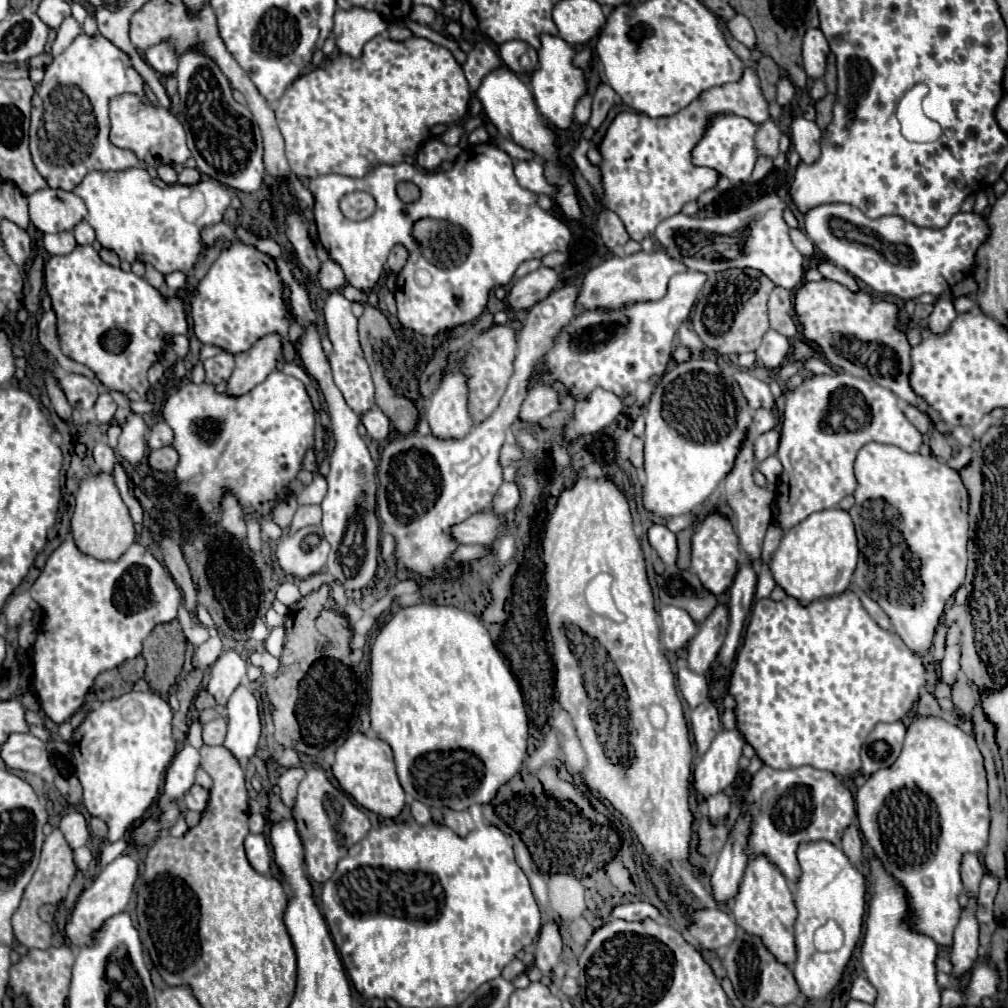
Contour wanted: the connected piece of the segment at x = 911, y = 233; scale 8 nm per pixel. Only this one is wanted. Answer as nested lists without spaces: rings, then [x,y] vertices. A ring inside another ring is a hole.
[[[823,204],[805,214],[807,236],[815,248],[827,254],[837,266],[865,282],[871,290],[891,294],[903,300],[919,298],[929,292],[941,296],[957,282],[967,278],[973,270],[977,248],[987,240],[989,228],[981,214],[959,212],[941,228],[919,228],[901,216],[881,216],[869,220],[859,208],[851,204]],[[861,246],[861,258],[855,258]]]

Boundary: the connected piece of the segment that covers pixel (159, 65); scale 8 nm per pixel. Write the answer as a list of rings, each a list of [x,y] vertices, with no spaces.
[[[163,40],[151,48],[147,48],[143,52],[143,58],[145,62],[159,74],[165,74],[165,72],[175,72],[177,70],[177,52],[173,50],[171,42]]]

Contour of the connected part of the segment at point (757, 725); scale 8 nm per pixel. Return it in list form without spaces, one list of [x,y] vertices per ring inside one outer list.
[[[847,590],[847,592],[837,594],[837,596],[813,600],[807,606],[803,606],[793,596],[785,596],[779,602],[775,602],[771,598],[755,600],[753,612],[751,612],[751,618],[749,618],[749,626],[747,626],[747,632],[745,632],[745,642],[743,642],[743,648],[739,650],[737,658],[735,658],[735,666],[733,666],[733,672],[731,672],[731,678],[729,678],[727,692],[737,702],[737,706],[735,706],[737,730],[753,746],[755,754],[767,766],[777,768],[777,770],[785,770],[785,768],[797,768],[797,766],[807,764],[807,766],[813,766],[813,768],[819,768],[819,770],[829,770],[835,776],[851,776],[851,774],[861,770],[859,750],[861,750],[861,744],[867,738],[867,734],[875,728],[877,722],[901,720],[911,710],[911,706],[917,702],[919,688],[923,684],[925,684],[925,668],[923,668],[921,658],[913,656],[913,652],[909,652],[909,648],[905,648],[903,640],[895,632],[885,632],[883,628],[879,628],[877,622],[865,612],[859,596],[853,590]]]

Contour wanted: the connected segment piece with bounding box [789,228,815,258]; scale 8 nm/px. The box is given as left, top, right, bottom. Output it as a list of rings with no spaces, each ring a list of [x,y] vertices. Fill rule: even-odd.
[[[791,228],[789,230],[789,238],[791,238],[791,242],[795,244],[795,248],[803,254],[803,256],[807,256],[807,258],[811,258],[813,254],[815,254],[815,248],[813,248],[813,244],[811,244],[811,240],[801,232],[801,230],[797,230],[797,228]]]

